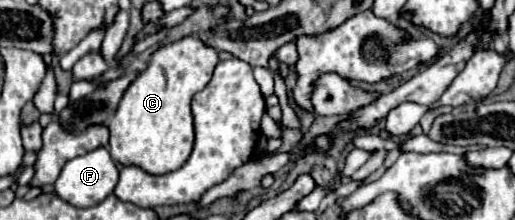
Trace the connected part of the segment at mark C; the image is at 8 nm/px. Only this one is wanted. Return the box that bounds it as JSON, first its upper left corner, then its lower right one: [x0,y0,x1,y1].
[109,34,219,174]

